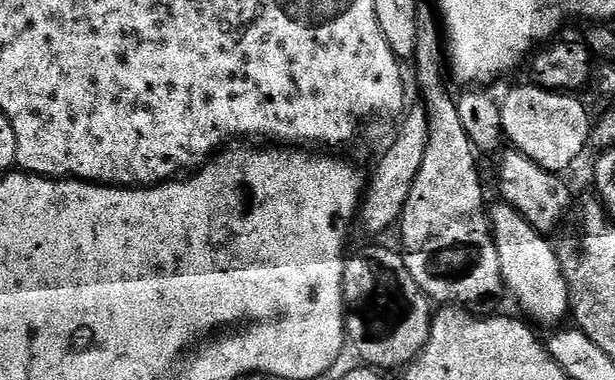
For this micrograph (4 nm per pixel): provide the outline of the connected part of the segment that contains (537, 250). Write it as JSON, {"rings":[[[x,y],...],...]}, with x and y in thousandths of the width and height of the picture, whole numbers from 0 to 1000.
{"rings":[[[811,539],[798,545],[797,582],[800,626],[810,653],[813,721],[820,732],[824,771],[833,771],[846,792],[847,811],[860,826],[857,834],[867,850],[880,847],[885,858],[898,858],[896,863],[909,861],[915,850],[911,845],[925,834],[927,797],[924,750],[907,695],[902,645],[886,618],[876,616],[836,545]]]}

